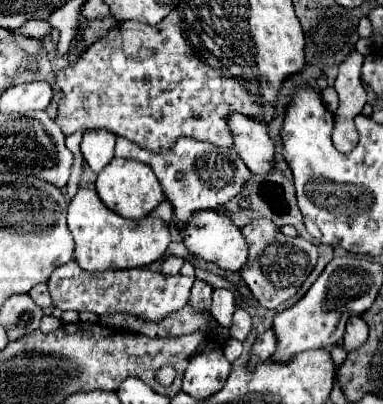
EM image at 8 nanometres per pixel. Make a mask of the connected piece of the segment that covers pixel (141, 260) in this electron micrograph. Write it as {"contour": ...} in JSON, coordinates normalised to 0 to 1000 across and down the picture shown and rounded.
{"contour":[[[211,463],[180,502],[175,557],[196,587],[196,646],[222,671],[379,661],[420,641],[446,601],[441,557],[426,542],[415,537],[326,542],[300,522],[285,522],[258,493],[258,483],[222,463]]]}

